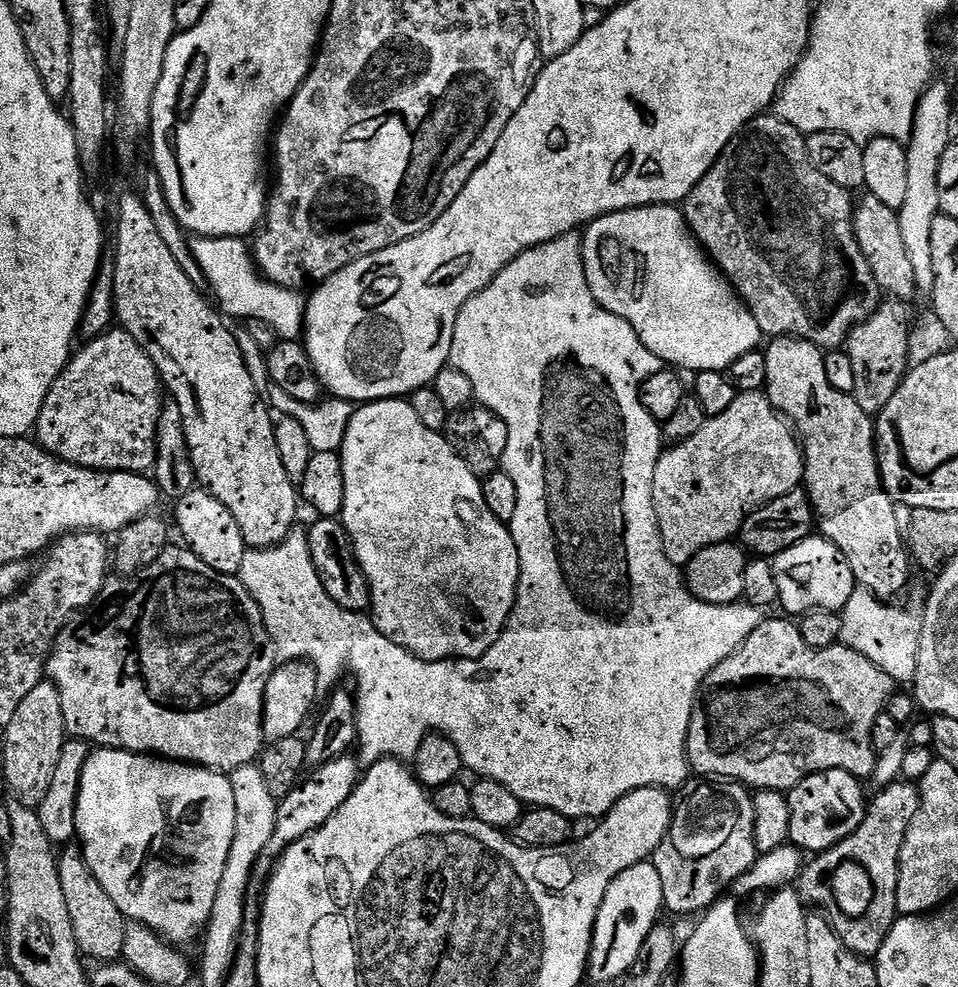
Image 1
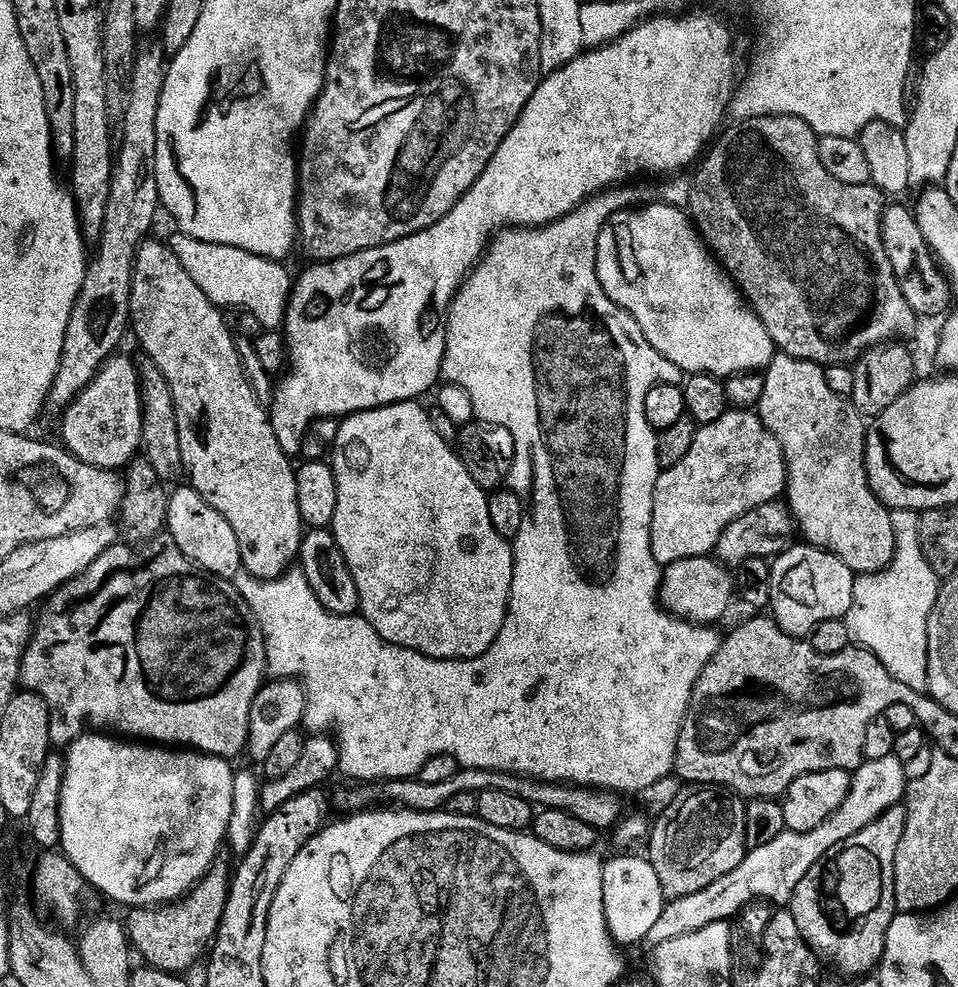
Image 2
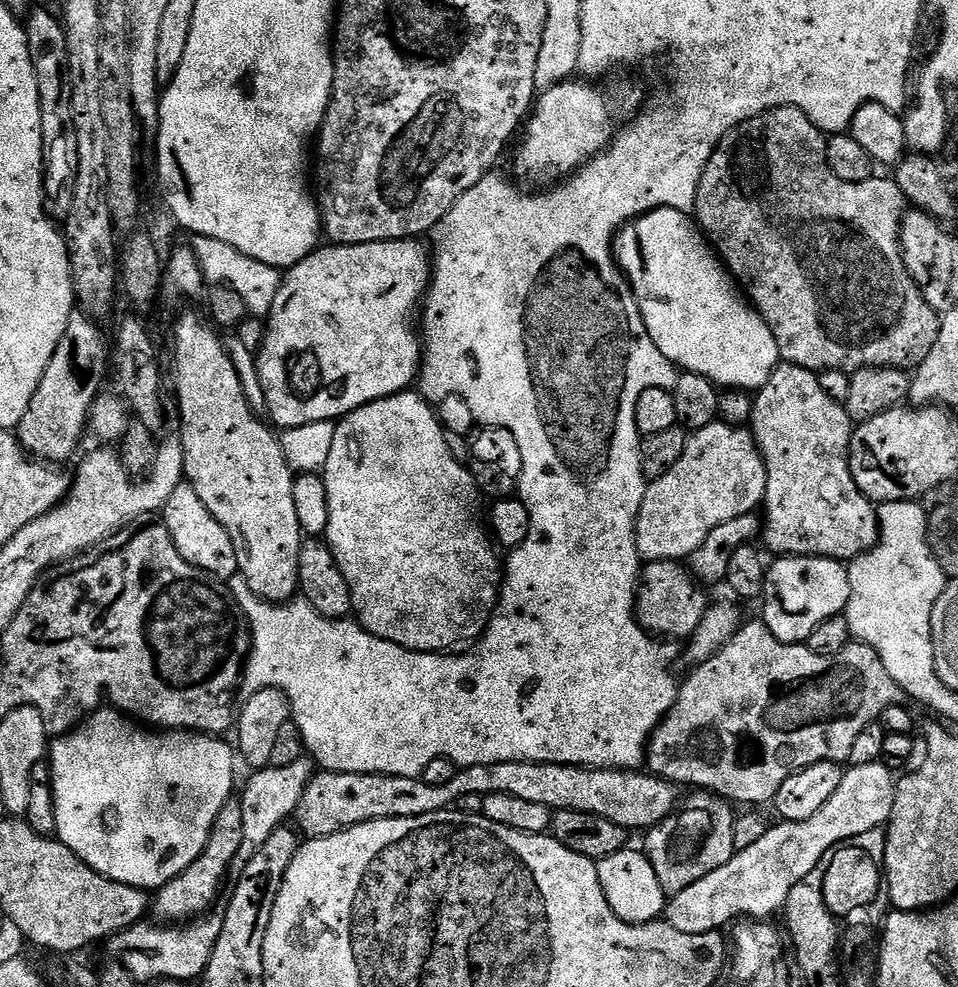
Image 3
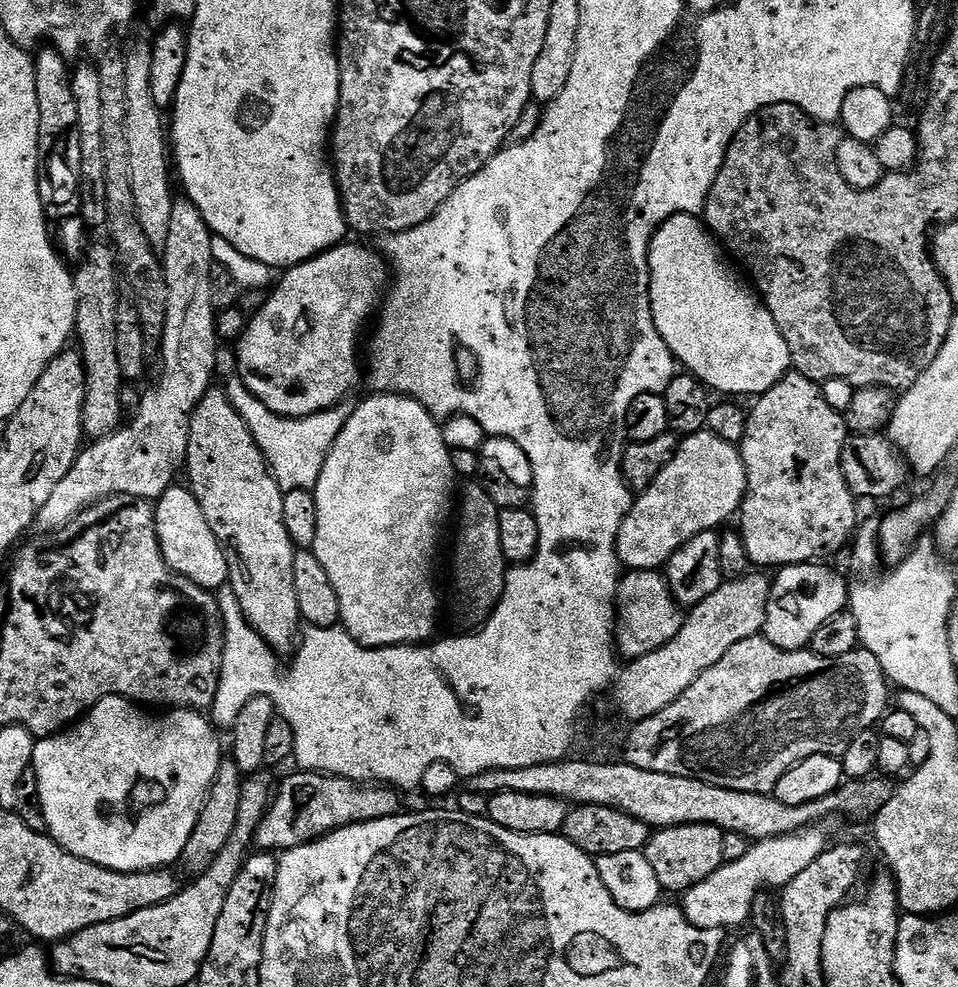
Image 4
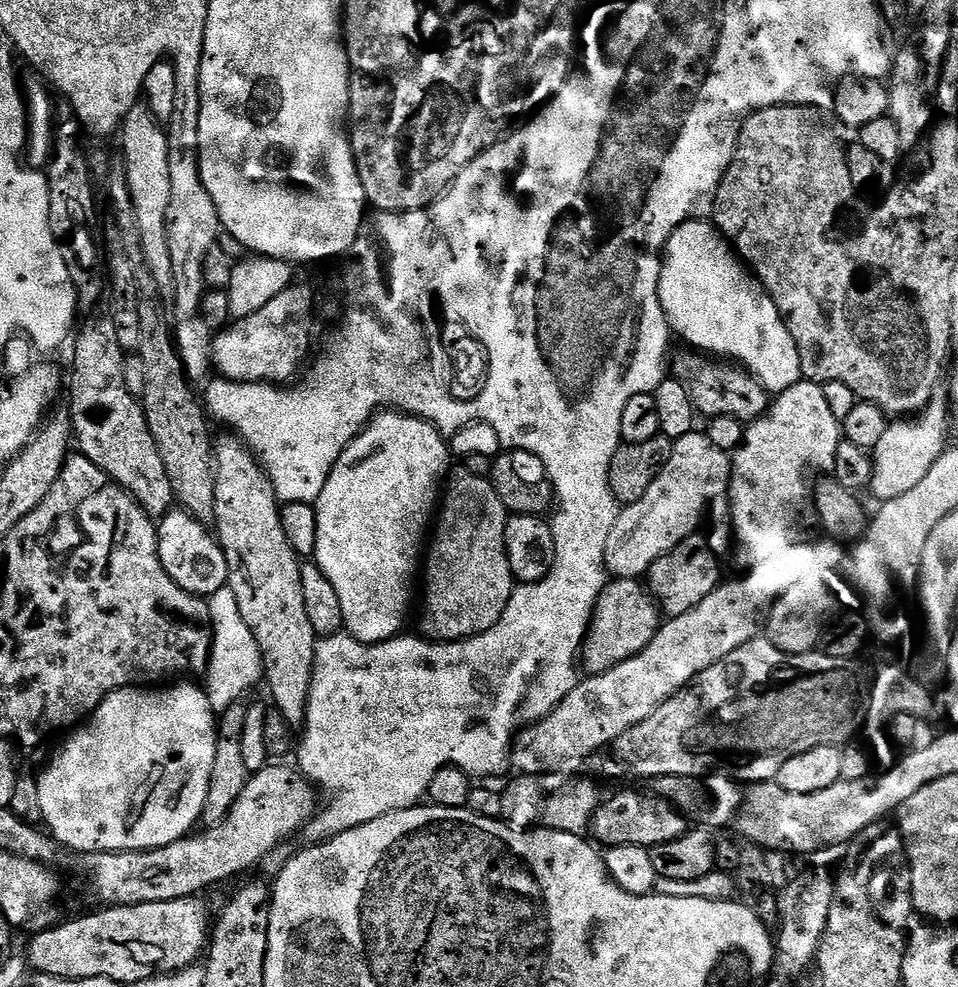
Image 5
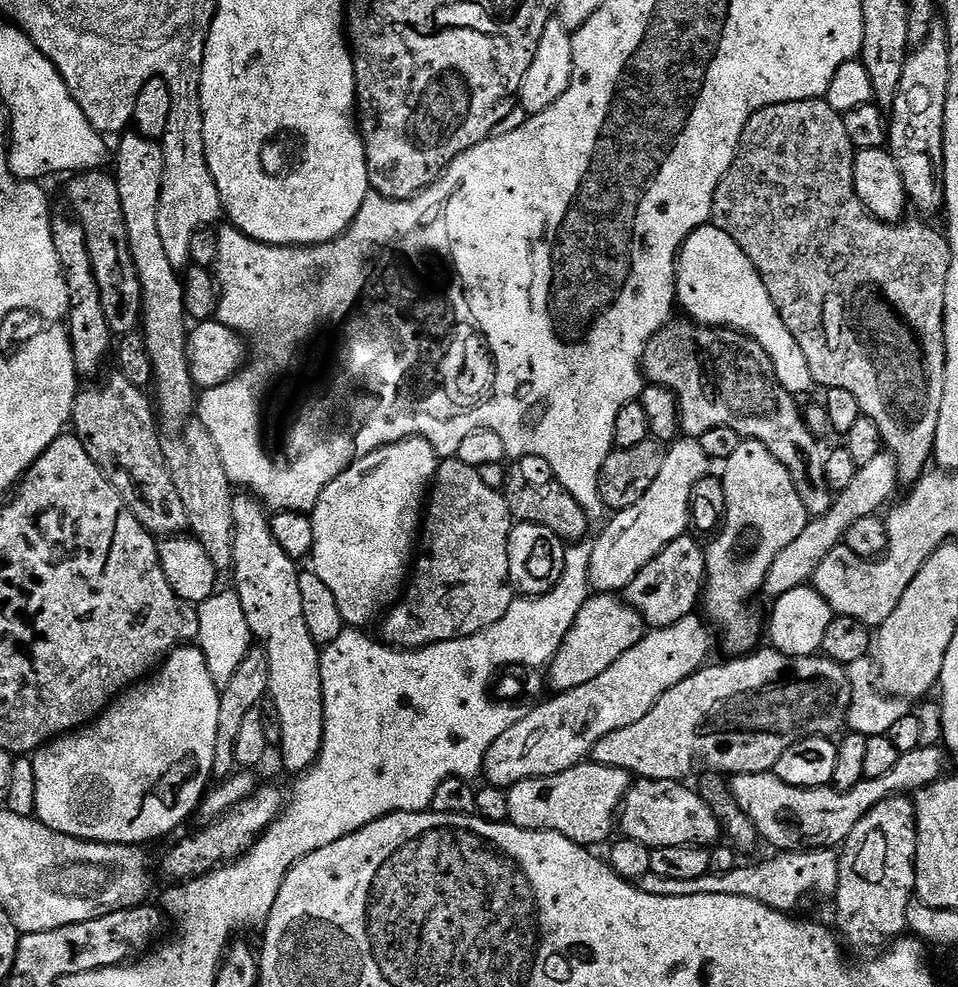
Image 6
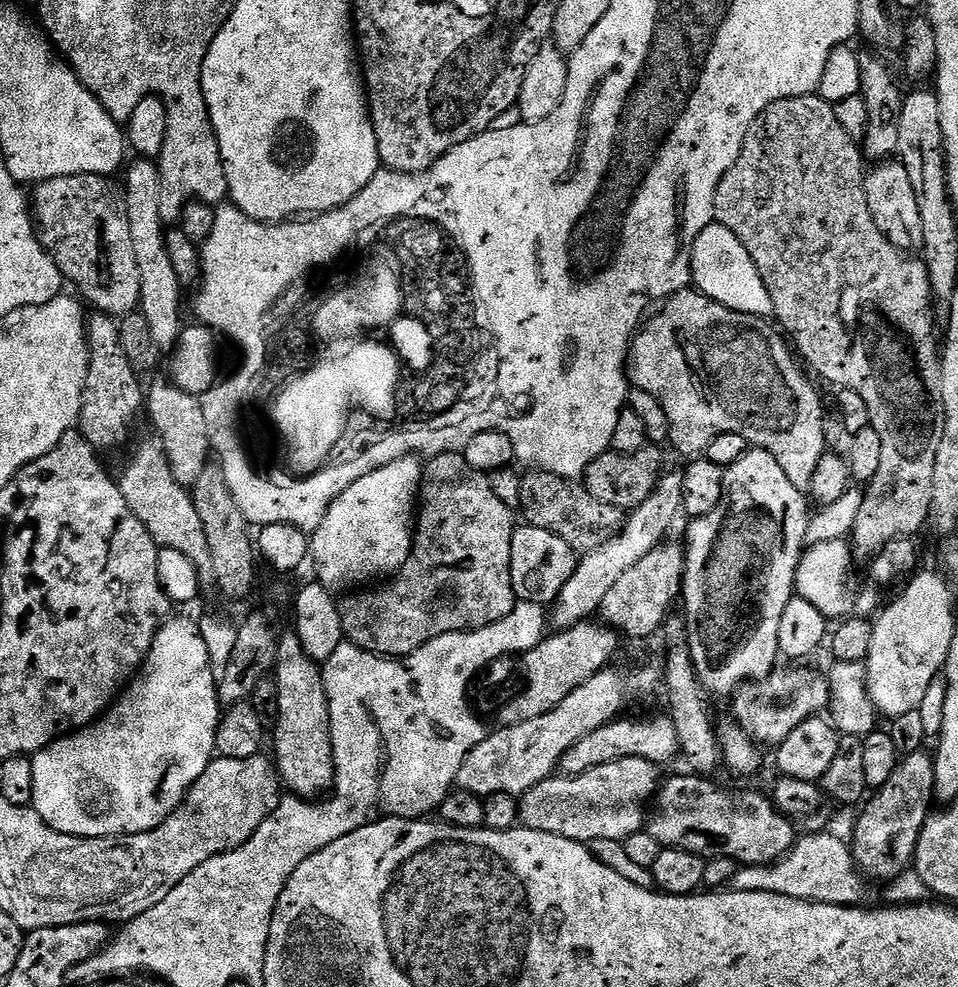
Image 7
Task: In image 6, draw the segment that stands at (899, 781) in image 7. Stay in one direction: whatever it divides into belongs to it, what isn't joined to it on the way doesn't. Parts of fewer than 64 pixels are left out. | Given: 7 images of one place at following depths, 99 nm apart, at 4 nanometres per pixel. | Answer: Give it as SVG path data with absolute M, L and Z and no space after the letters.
M904 794L878 802L878 806L874 806L874 810L867 812L862 822L850 830L838 855L840 870L834 897L835 927L843 943L849 949L880 950L903 937L908 928L906 910L916 890L915 803Z

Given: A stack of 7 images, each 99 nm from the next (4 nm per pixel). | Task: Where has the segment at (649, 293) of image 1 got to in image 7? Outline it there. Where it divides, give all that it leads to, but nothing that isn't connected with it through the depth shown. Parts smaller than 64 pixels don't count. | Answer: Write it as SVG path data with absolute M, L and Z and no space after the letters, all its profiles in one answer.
M708 224L706 230L702 230L702 234L698 234L698 238L692 244L692 284L706 298L734 311L765 318L773 315L772 299L766 290L766 282L762 282L762 274L758 274L758 266L754 266L754 258L750 258L746 246L742 246L742 242L738 242L738 238L734 238L734 234L730 234L730 230L726 230L726 226L721 224Z

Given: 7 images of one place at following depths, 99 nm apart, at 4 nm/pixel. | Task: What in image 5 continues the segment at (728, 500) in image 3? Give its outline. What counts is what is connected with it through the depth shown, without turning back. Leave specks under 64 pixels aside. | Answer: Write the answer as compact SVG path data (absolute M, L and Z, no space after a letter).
M700 430L686 434L682 439L675 441L672 446L670 462L654 478L654 483L638 502L621 507L620 514L614 522L614 530L610 530L610 538L606 538L606 554L604 566L613 577L621 580L634 580L647 577L650 566L662 558L662 554L670 554L674 546L678 546L686 538L697 535L696 528L705 523L709 504L713 504L720 496L729 491L732 483L732 462L729 453L718 450L714 442Z

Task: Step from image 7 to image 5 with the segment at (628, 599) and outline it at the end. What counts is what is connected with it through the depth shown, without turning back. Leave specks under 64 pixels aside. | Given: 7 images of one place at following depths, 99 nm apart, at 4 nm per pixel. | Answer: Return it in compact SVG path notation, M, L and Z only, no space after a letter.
M700 534L684 539L670 554L662 554L654 566L650 566L646 577L646 587L653 600L660 605L663 615L671 618L686 614L694 606L701 604L707 594L712 593L721 583L720 560L709 548L707 539Z

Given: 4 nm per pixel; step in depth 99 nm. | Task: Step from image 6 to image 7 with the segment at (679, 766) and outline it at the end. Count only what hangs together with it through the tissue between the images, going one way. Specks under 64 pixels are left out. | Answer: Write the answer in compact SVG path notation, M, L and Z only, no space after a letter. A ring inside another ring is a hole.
M804 666L777 667L766 678L741 684L731 697L732 712L745 736L751 736L757 745L779 746L790 730L802 726L812 716L820 716L828 707L830 690L828 677L823 671L815 672ZM668 714L656 716L653 720L624 720L617 718L606 726L598 726L586 738L578 738L570 750L560 760L559 771L565 776L586 774L586 770L594 770L594 766L606 766L610 762L618 762L622 758L646 758L646 762L654 762L665 766L672 759L677 759L680 752L678 734L675 724Z

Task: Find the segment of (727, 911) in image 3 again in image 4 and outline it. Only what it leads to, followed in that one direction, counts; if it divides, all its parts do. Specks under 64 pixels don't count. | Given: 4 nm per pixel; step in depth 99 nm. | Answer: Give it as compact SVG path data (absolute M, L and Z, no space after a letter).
M821 827L800 829L790 835L775 836L753 843L748 852L736 862L724 864L702 883L683 895L684 916L700 929L728 930L730 926L746 924L752 915L755 898L768 884L783 888L806 870L815 858L827 849L826 834Z

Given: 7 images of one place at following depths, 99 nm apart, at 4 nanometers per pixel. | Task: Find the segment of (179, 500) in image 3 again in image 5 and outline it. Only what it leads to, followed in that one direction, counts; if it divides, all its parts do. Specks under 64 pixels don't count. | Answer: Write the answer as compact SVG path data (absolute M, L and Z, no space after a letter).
M173 510L159 517L156 524L156 537L158 558L166 574L170 574L170 578L174 578L174 582L178 582L182 590L207 598L226 587L228 582L226 554L222 550L219 539L213 535L205 521L195 520L186 511Z

